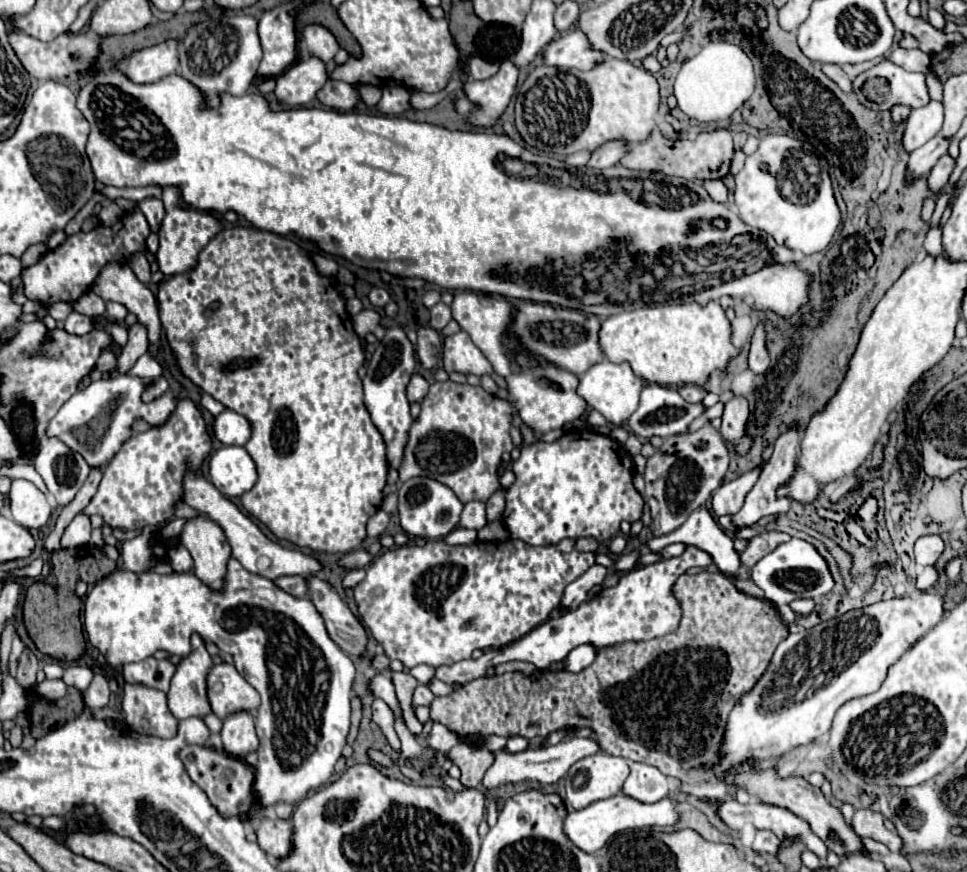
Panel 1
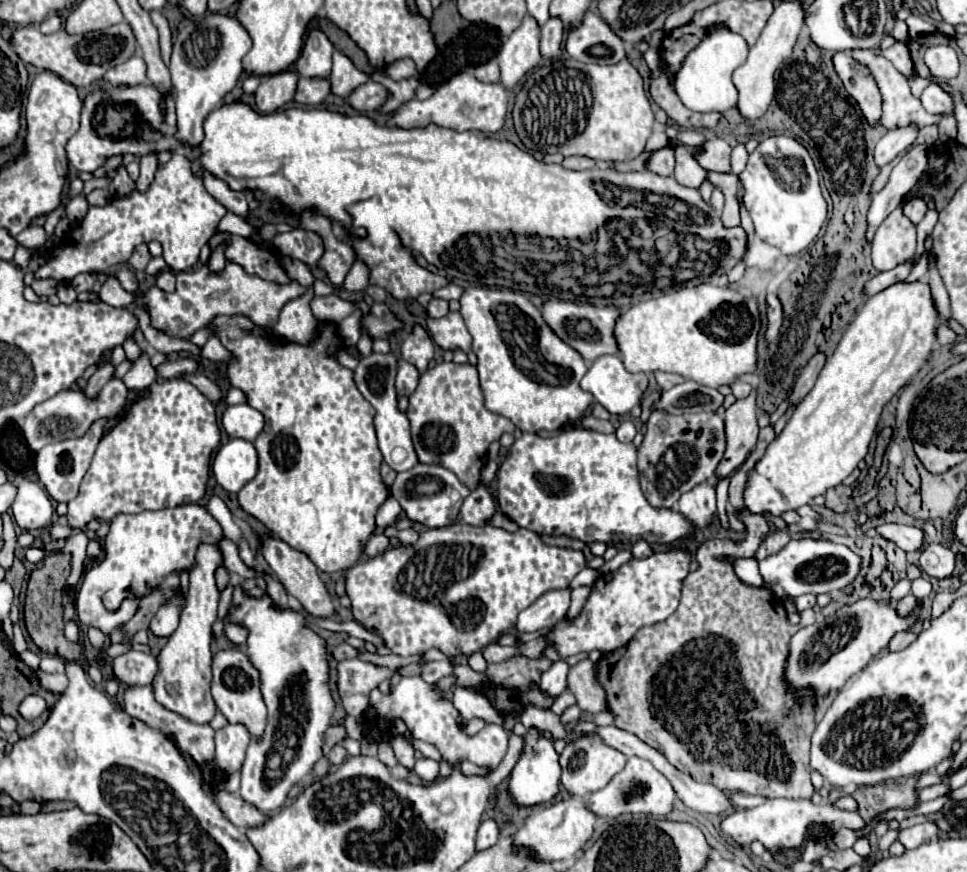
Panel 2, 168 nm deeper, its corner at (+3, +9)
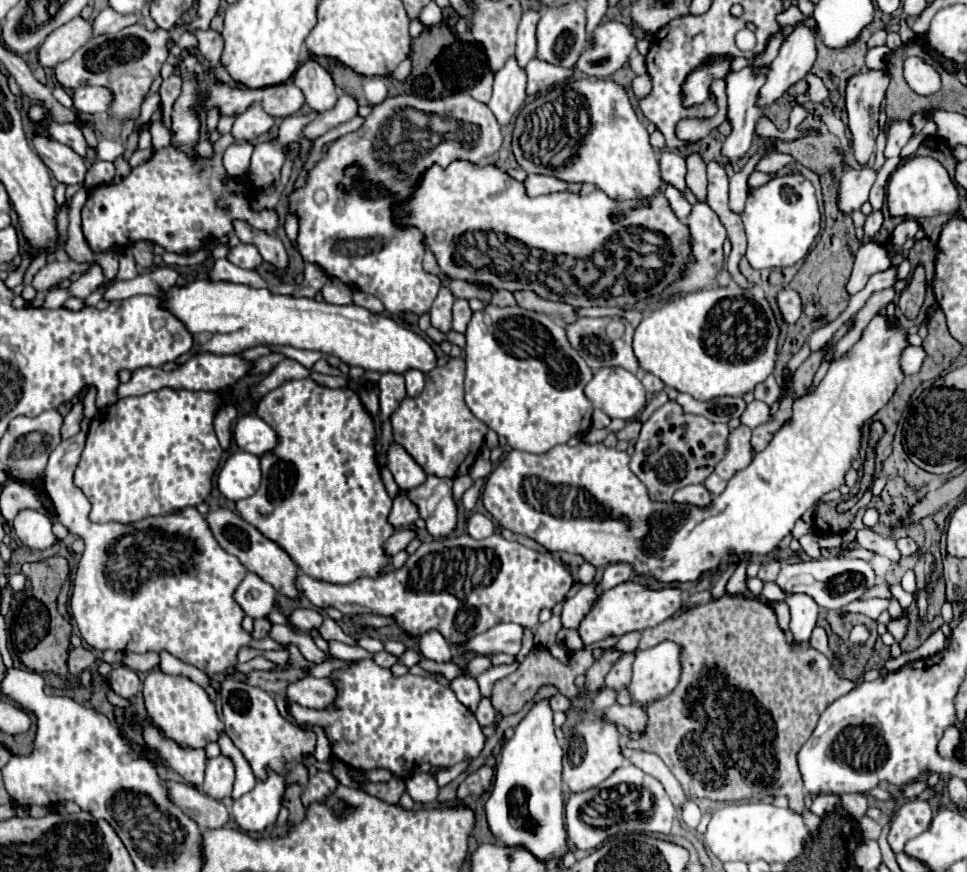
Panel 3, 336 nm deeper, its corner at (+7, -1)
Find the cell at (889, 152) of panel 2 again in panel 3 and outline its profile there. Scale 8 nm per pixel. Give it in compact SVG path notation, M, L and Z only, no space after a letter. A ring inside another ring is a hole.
M864 167L862 171L844 169L838 189L838 207L844 213L858 211L864 201L868 201L870 187L876 181L876 171L872 167Z

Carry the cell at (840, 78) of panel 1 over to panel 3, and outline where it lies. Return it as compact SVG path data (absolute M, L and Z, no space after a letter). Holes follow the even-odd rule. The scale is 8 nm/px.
M866 69L852 75L846 83L846 111L850 117L850 131L852 131L852 149L858 163L866 165L870 155L876 147L876 137L880 133L880 105L886 97L886 89L890 85L890 75L884 69Z

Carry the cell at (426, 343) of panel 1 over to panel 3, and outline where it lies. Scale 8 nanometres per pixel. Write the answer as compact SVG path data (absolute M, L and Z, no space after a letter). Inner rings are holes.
M408 369L408 371L404 373L404 379L406 379L406 391L408 391L410 397L412 397L412 395L418 395L418 393L424 389L424 375L422 375L422 371L418 371L418 369Z

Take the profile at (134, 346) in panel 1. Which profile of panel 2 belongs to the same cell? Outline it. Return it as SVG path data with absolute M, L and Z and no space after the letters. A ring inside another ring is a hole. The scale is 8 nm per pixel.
M110 363L102 365L100 369L96 369L96 373L88 379L88 383L86 383L86 387L84 387L84 395L86 395L88 399L96 399L96 393L100 393L100 389L110 381L112 373L114 373L114 367L112 367Z

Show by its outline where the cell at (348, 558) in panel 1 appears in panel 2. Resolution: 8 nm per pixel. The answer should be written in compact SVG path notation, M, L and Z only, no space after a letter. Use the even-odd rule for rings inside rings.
M374 533L374 535L370 537L370 541L366 543L364 555L366 555L366 557L376 557L376 555L384 553L388 547L390 547L390 539L388 539L384 533Z

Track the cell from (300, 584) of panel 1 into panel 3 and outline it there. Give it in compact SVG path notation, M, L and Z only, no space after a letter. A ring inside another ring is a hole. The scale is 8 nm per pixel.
M260 617L260 619L254 619L254 631L252 631L252 637L254 639L262 639L270 633L272 629L272 623L268 617Z

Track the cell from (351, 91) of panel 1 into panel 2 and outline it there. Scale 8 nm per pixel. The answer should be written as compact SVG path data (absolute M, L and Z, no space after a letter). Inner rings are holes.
M300 77L300 85L296 87L296 103L302 105L318 105L330 93L330 83L324 79L308 79Z

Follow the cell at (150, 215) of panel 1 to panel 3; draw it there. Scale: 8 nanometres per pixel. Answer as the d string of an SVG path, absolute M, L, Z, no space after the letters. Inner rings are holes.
M162 117L150 125L150 135L152 135L152 149L164 149L170 145L170 129L162 123Z

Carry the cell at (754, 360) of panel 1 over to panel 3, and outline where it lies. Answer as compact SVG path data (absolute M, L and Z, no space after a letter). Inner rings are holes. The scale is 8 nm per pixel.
M782 289L778 295L776 295L776 301L778 301L778 307L780 307L780 313L782 313L782 319L788 323L788 325L794 325L802 313L802 303L800 303L800 297L796 291L792 289Z

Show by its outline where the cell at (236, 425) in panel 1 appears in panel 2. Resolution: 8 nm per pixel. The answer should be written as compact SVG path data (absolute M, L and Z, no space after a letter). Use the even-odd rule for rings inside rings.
M230 405L224 411L222 427L230 437L240 437L246 441L254 441L264 429L264 415L250 405Z

